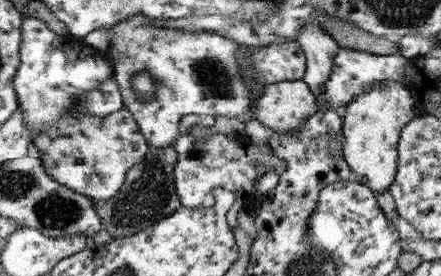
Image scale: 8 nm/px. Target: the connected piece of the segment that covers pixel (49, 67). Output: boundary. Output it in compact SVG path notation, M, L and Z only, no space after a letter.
M29 17L25 20L24 44L22 46L22 64L16 76L16 90L20 98L20 106L24 108L25 122L28 128L42 130L34 136L34 152L45 162L45 167L61 184L92 196L96 205L110 202L124 190L129 171L142 163L145 155L152 149L146 143L143 133L137 124L136 116L124 107L105 118L96 114L74 111L82 104L85 95L99 89L114 76L115 69L106 55L107 52L95 50L93 46L75 35L61 36L53 32L47 22Z

